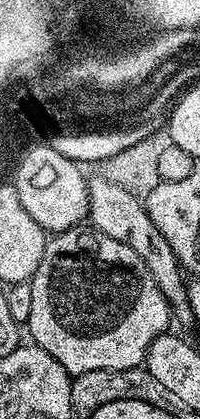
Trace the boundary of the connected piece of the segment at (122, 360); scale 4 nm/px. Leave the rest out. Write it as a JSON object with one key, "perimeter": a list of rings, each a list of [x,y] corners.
{"perimeter":[[[94,228],[84,229],[61,230],[53,233],[45,241],[44,255],[30,279],[32,283],[30,316],[26,323],[28,334],[32,337],[29,339],[46,352],[50,352],[50,356],[54,356],[54,360],[58,360],[58,364],[62,364],[62,368],[66,368],[69,376],[75,376],[82,372],[98,372],[99,370],[129,370],[143,363],[153,340],[169,329],[168,321],[171,323],[174,318],[172,307],[168,305],[166,296],[162,296],[158,284],[154,284],[154,276],[150,276],[146,264],[142,264],[142,256],[138,256],[138,252],[134,252],[134,248],[130,248],[130,244],[122,244],[118,240],[110,240],[110,236],[106,236]]]}

